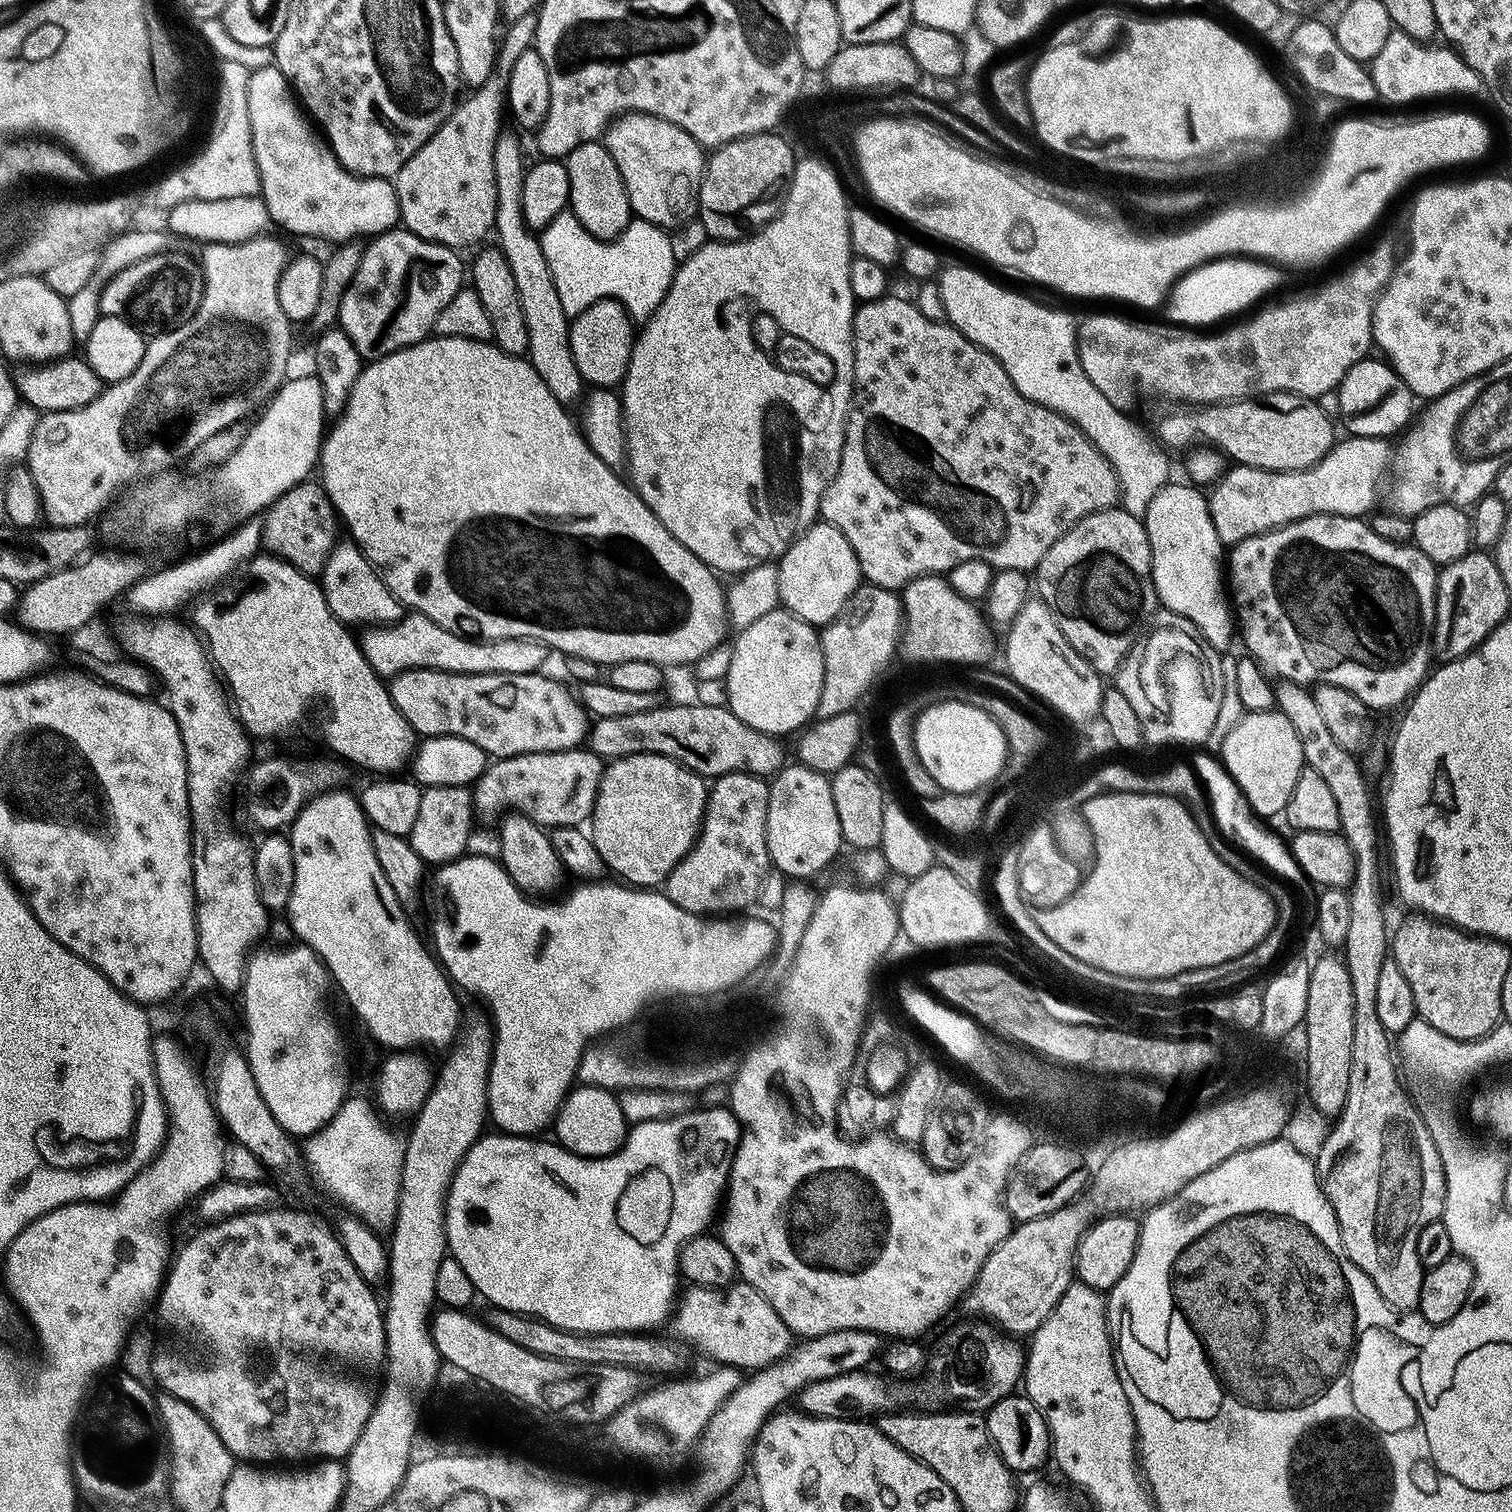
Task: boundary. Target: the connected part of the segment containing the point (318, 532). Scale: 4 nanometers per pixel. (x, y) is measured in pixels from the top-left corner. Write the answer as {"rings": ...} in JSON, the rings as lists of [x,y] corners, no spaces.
{"rings":[[[312,478],[305,480],[303,484],[295,484],[267,508],[262,519],[264,521],[261,522],[260,533],[258,533],[261,549],[269,556],[276,556],[279,560],[285,560],[302,574],[313,578],[319,577],[320,571],[326,566],[326,558],[332,553],[334,543],[334,537],[328,533],[328,523],[334,520],[334,509],[328,502],[323,484]]]}

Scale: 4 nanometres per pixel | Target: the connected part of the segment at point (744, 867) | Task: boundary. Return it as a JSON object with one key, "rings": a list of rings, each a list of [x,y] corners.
{"rings":[[[731,772],[711,781],[708,808],[704,812],[704,823],[700,825],[696,843],[668,875],[666,895],[670,902],[696,916],[736,914],[739,908],[748,908],[757,903],[761,888],[764,887],[764,878],[770,869],[766,842],[769,787],[765,777],[752,776],[749,772]]]}

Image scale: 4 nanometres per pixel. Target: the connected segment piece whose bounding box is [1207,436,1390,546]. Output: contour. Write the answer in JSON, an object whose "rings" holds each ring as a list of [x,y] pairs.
{"rings":[[[1352,436],[1347,439],[1341,439],[1314,467],[1303,468],[1297,472],[1271,472],[1265,468],[1251,466],[1234,466],[1225,471],[1219,483],[1211,489],[1212,494],[1210,492],[1207,497],[1209,514],[1212,515],[1214,529],[1222,544],[1231,546],[1251,536],[1271,532],[1283,524],[1304,520],[1307,516],[1327,514],[1360,518],[1365,515],[1363,512],[1371,513],[1371,508],[1376,504],[1376,487],[1384,476],[1384,467],[1387,466],[1388,460],[1390,464],[1390,452],[1388,456],[1388,448],[1384,445],[1387,443],[1380,438]]]}

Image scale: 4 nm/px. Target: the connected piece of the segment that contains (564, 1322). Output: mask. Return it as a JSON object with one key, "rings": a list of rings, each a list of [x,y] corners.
{"rings":[[[724,1106],[724,1108],[700,1108],[700,1109],[698,1109],[698,1110],[697,1110],[697,1112],[688,1112],[688,1113],[686,1113],[686,1114],[685,1114],[685,1116],[672,1116],[672,1117],[670,1117],[670,1118],[669,1118],[669,1120],[644,1120],[644,1121],[642,1121],[642,1122],[641,1122],[641,1124],[636,1124],[636,1125],[634,1125],[634,1126],[633,1126],[633,1128],[632,1128],[632,1125],[631,1125],[631,1128],[630,1128],[630,1131],[629,1131],[629,1132],[628,1132],[628,1133],[627,1133],[627,1136],[626,1136],[626,1139],[625,1139],[625,1141],[624,1141],[624,1143],[623,1143],[623,1145],[622,1145],[622,1146],[621,1146],[621,1148],[619,1148],[619,1149],[618,1149],[618,1150],[617,1150],[617,1151],[616,1151],[616,1152],[614,1152],[614,1153],[612,1153],[612,1155],[611,1155],[611,1156],[598,1156],[598,1157],[595,1157],[595,1158],[593,1158],[593,1157],[591,1157],[591,1156],[579,1156],[579,1155],[578,1155],[578,1153],[577,1153],[577,1152],[567,1152],[567,1150],[565,1150],[565,1148],[563,1148],[563,1147],[562,1147],[562,1146],[561,1146],[561,1145],[560,1145],[560,1144],[559,1144],[559,1143],[556,1143],[556,1142],[551,1142],[551,1143],[552,1143],[552,1144],[547,1144],[547,1142],[546,1142],[546,1141],[544,1141],[544,1140],[540,1140],[540,1139],[544,1139],[544,1138],[525,1138],[525,1137],[524,1137],[524,1136],[523,1136],[523,1135],[520,1135],[520,1134],[500,1134],[500,1137],[498,1137],[498,1138],[497,1138],[497,1140],[496,1140],[496,1153],[492,1153],[492,1152],[479,1152],[479,1150],[476,1150],[476,1151],[473,1151],[473,1152],[472,1152],[472,1153],[471,1153],[471,1156],[470,1156],[470,1159],[469,1159],[469,1160],[468,1160],[468,1161],[467,1161],[467,1164],[466,1164],[466,1167],[465,1167],[465,1168],[464,1168],[464,1169],[463,1169],[463,1170],[460,1170],[460,1171],[457,1171],[457,1173],[456,1173],[456,1175],[455,1175],[455,1176],[453,1176],[453,1178],[452,1178],[452,1185],[450,1185],[450,1187],[449,1187],[449,1188],[448,1188],[448,1203],[447,1203],[447,1204],[445,1204],[445,1206],[444,1206],[444,1230],[445,1230],[445,1232],[447,1232],[447,1234],[448,1234],[448,1252],[449,1252],[449,1253],[450,1253],[450,1256],[451,1256],[451,1259],[454,1259],[454,1260],[457,1260],[457,1262],[458,1262],[458,1263],[460,1263],[460,1264],[461,1264],[461,1266],[462,1266],[462,1267],[464,1267],[464,1269],[465,1269],[465,1270],[466,1270],[466,1274],[467,1274],[467,1275],[468,1275],[468,1276],[469,1276],[469,1277],[470,1277],[470,1282],[474,1282],[474,1286],[475,1286],[475,1287],[476,1287],[476,1291],[477,1291],[477,1293],[479,1293],[479,1295],[480,1295],[480,1296],[481,1296],[481,1297],[483,1297],[483,1296],[485,1296],[485,1298],[486,1298],[486,1299],[488,1299],[488,1300],[489,1300],[489,1302],[490,1302],[490,1304],[489,1304],[489,1305],[491,1305],[491,1307],[492,1307],[492,1308],[493,1308],[493,1309],[495,1309],[495,1308],[501,1308],[501,1309],[502,1309],[502,1310],[504,1310],[504,1311],[512,1311],[512,1312],[517,1312],[517,1313],[518,1313],[518,1314],[519,1314],[519,1315],[522,1315],[522,1316],[530,1316],[530,1317],[532,1317],[532,1318],[534,1318],[534,1319],[538,1319],[538,1320],[544,1320],[544,1321],[545,1321],[545,1322],[546,1322],[546,1323],[548,1323],[548,1324],[549,1324],[549,1325],[550,1325],[550,1326],[552,1326],[552,1327],[558,1327],[558,1328],[560,1328],[560,1329],[561,1329],[561,1330],[563,1330],[563,1331],[568,1331],[568,1332],[575,1332],[575,1333],[577,1333],[577,1334],[599,1334],[599,1333],[601,1333],[601,1332],[618,1332],[618,1333],[621,1333],[621,1332],[634,1332],[634,1333],[637,1333],[637,1334],[640,1334],[640,1333],[643,1333],[643,1332],[644,1332],[644,1331],[645,1331],[645,1330],[656,1330],[656,1327],[658,1327],[658,1326],[659,1326],[659,1324],[660,1324],[660,1323],[662,1323],[662,1322],[663,1322],[663,1320],[664,1320],[664,1323],[665,1323],[665,1321],[667,1321],[667,1320],[668,1320],[668,1319],[669,1319],[669,1316],[670,1316],[670,1313],[671,1313],[671,1312],[672,1312],[672,1311],[673,1311],[673,1308],[674,1308],[674,1301],[675,1301],[675,1300],[676,1300],[676,1299],[677,1299],[677,1296],[678,1296],[678,1287],[677,1287],[677,1288],[676,1288],[676,1280],[677,1280],[677,1281],[678,1281],[678,1269],[679,1269],[679,1267],[680,1267],[680,1248],[681,1248],[681,1247],[682,1247],[682,1246],[683,1246],[683,1244],[685,1244],[685,1243],[686,1243],[686,1241],[688,1241],[688,1240],[690,1240],[690,1239],[692,1239],[692,1237],[694,1237],[694,1236],[699,1236],[699,1235],[701,1235],[701,1233],[703,1233],[703,1232],[704,1232],[704,1231],[705,1231],[705,1229],[707,1229],[707,1228],[704,1228],[704,1227],[706,1227],[706,1226],[707,1226],[707,1224],[708,1224],[708,1223],[710,1223],[710,1222],[711,1222],[711,1220],[712,1220],[712,1215],[714,1215],[714,1214],[715,1214],[715,1212],[716,1212],[716,1215],[717,1215],[717,1212],[718,1212],[718,1205],[719,1205],[719,1204],[720,1204],[720,1203],[721,1203],[721,1200],[722,1200],[722,1197],[723,1197],[723,1196],[724,1196],[724,1195],[725,1195],[725,1192],[726,1192],[726,1185],[727,1185],[727,1182],[728,1182],[728,1177],[729,1177],[729,1176],[731,1176],[731,1175],[732,1175],[732,1160],[733,1160],[733,1158],[734,1158],[734,1157],[735,1157],[735,1156],[736,1156],[736,1147],[738,1147],[738,1145],[739,1145],[739,1144],[740,1144],[740,1134],[741,1134],[741,1131],[742,1131],[742,1129],[741,1129],[741,1126],[740,1126],[740,1123],[738,1123],[738,1121],[736,1121],[736,1116],[735,1116],[735,1115],[734,1115],[734,1114],[733,1114],[733,1112],[732,1112],[732,1109],[731,1109],[731,1107],[728,1107],[728,1106]]]}

